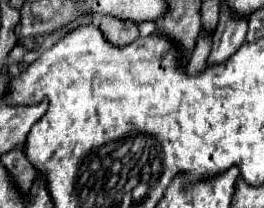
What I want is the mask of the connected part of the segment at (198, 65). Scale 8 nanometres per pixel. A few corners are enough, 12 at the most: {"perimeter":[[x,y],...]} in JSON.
{"perimeter":[[201,29],[187,63],[187,73],[204,70],[213,46],[213,35]]}

